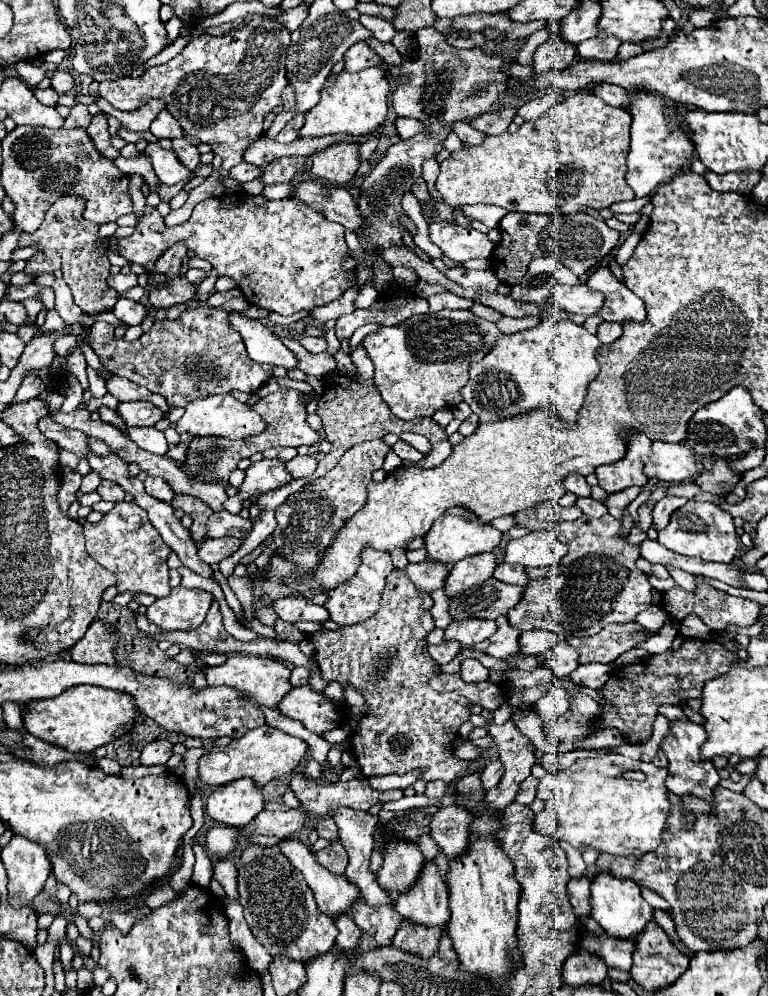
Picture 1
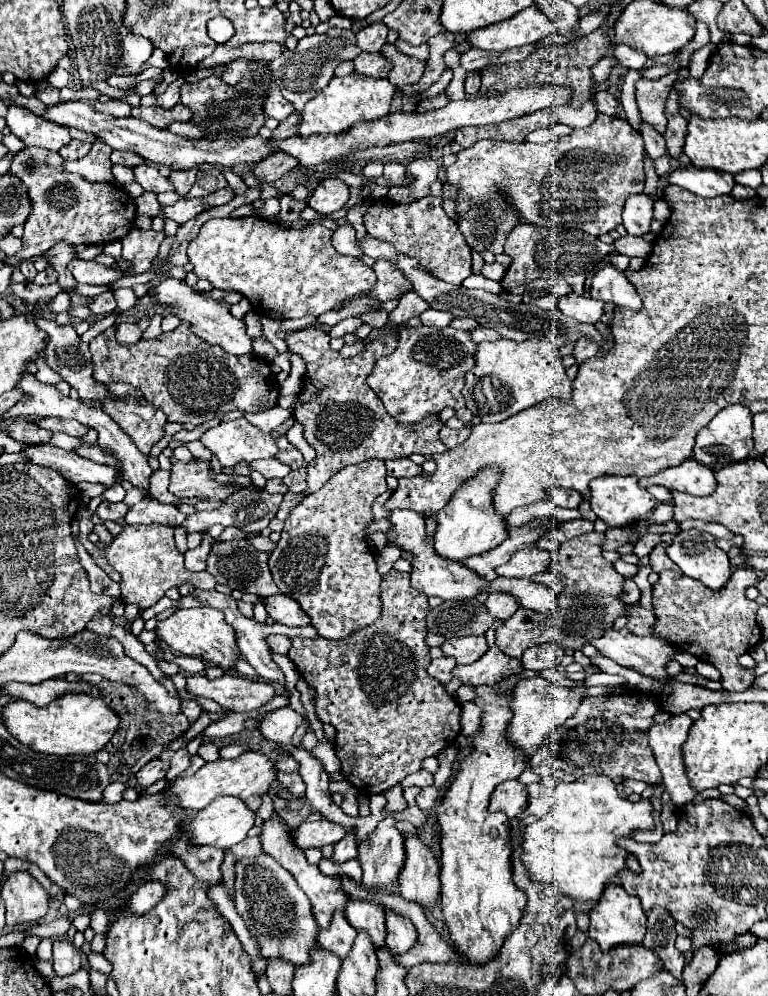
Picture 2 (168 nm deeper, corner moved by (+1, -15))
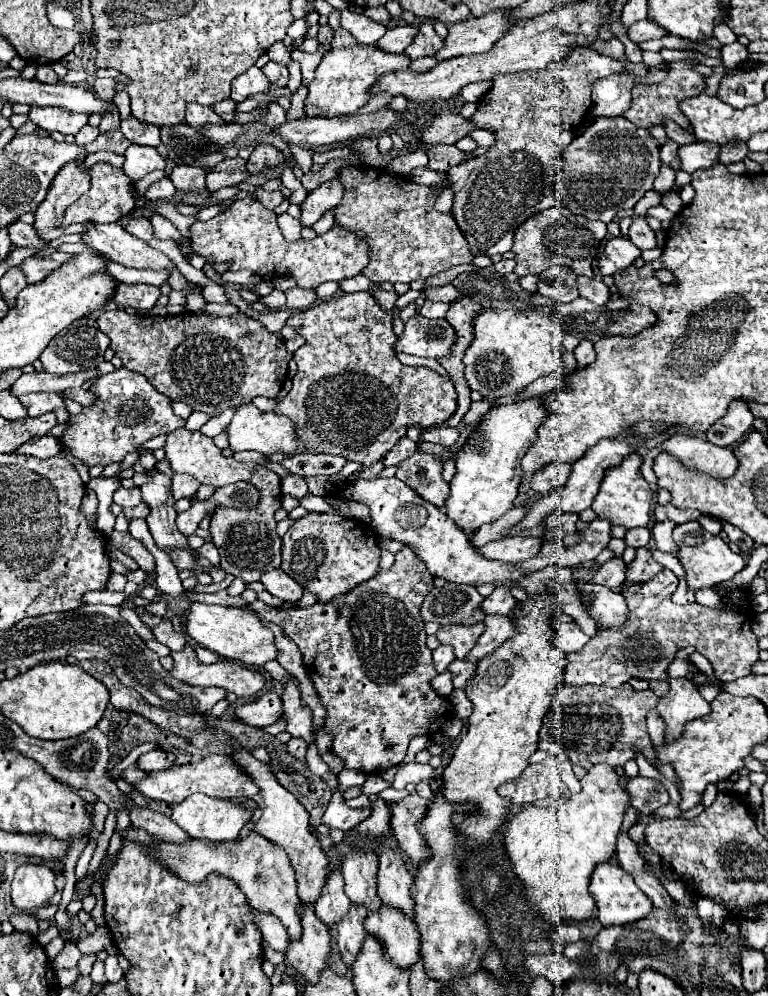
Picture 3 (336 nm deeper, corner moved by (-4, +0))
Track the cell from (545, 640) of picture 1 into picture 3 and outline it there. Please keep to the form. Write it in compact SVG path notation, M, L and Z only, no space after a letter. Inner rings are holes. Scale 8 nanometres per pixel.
M557 622L555 624L555 644L565 654L579 652L589 642L589 636L585 636L575 622Z

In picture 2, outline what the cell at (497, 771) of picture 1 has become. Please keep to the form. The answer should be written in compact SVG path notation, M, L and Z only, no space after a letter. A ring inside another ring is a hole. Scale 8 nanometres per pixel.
M514 779L514 781L504 781L504 783L500 783L500 787L496 787L488 809L492 813L502 811L510 819L514 819L516 815L520 815L524 811L526 805L528 805L526 785L522 785L518 779Z

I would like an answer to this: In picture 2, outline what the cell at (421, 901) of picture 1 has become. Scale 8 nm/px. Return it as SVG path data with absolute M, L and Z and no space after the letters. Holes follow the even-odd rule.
M404 833L406 841L406 863L398 877L400 893L408 901L416 901L422 907L432 907L440 893L440 867L418 835Z

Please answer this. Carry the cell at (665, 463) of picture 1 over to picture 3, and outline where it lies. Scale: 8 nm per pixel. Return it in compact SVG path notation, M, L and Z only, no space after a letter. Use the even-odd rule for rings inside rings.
M675 434L661 442L661 452L675 456L687 470L701 472L711 478L727 478L737 468L731 448L715 446L703 438Z

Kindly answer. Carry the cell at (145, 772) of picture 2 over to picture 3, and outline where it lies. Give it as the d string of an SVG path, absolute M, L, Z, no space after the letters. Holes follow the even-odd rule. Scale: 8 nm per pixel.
M155 748L147 754L143 754L139 760L137 760L137 766L145 772L155 772L155 770L167 770L175 764L175 754L167 752L167 750L161 750L161 748Z

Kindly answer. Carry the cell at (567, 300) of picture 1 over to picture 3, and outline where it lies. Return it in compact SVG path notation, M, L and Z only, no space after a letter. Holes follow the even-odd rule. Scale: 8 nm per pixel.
M577 278L577 288L579 288L579 296L591 300L597 306L607 304L609 300L609 288L603 284L601 278Z

